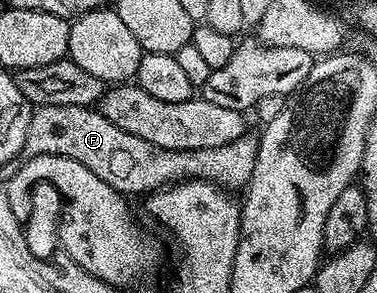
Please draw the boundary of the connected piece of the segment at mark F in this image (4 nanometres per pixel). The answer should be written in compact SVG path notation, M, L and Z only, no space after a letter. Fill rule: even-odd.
M39 106L34 109L31 124L27 124L27 140L21 154L25 158L74 158L83 164L83 168L95 172L99 180L111 184L111 188L126 196L148 196L154 190L164 190L166 186L187 182L191 178L213 182L230 192L241 192L248 187L255 172L257 140L256 133L245 132L239 140L231 140L231 144L219 144L219 148L159 148L159 144L143 140L143 136L131 136L131 132L123 132L123 128L111 124L111 120L107 120L100 109L87 106Z

